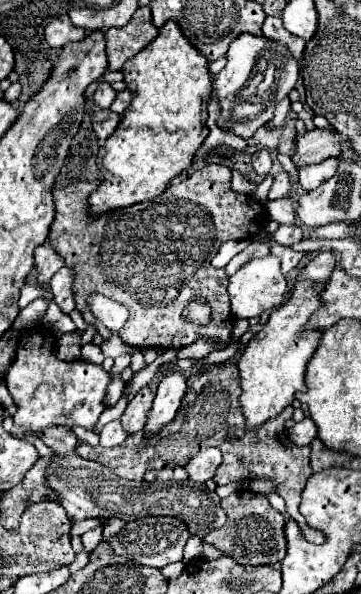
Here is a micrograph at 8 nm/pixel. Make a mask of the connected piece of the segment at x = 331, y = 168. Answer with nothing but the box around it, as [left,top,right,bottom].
[299,158,337,192]

